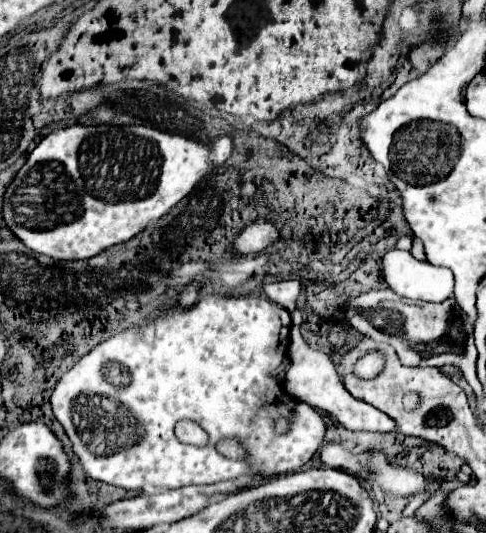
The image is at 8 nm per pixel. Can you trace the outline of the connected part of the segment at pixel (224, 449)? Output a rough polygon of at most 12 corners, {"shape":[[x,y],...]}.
{"shape":[[223,438],[217,442],[219,454],[242,460],[247,456],[241,440]]}

